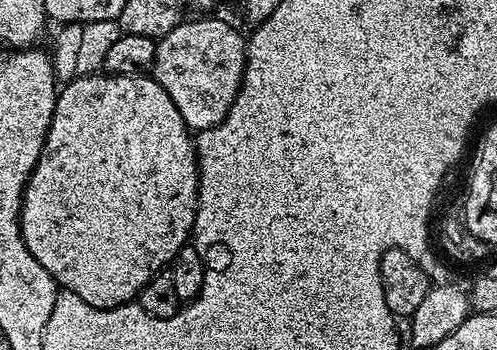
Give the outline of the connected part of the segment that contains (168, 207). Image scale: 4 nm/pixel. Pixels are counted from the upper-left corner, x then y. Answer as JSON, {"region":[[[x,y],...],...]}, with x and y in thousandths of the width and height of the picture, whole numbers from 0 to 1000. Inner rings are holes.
{"region":[[[159,214],[145,231],[131,234],[117,257],[113,306],[105,329],[105,351],[93,377],[89,420],[76,429],[76,463],[68,469],[64,500],[44,543],[44,680],[72,729],[72,751],[105,786],[105,797],[131,834],[161,843],[169,866],[195,883],[229,883],[237,871],[260,871],[292,820],[298,797],[328,777],[348,749],[352,729],[384,686],[390,660],[390,617],[398,600],[398,443],[390,431],[392,394],[384,371],[374,366],[362,317],[354,317],[354,294],[338,283],[338,260],[310,231],[308,217],[171,220]]]}

